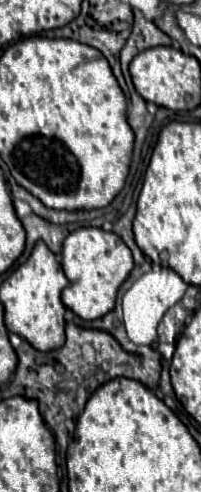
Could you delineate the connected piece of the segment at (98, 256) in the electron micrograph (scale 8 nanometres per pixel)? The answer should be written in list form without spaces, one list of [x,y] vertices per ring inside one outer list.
[[[79,227],[63,241],[61,265],[69,279],[69,285],[61,293],[61,301],[81,319],[93,321],[113,311],[117,291],[133,269],[133,255],[119,235],[99,227]]]

